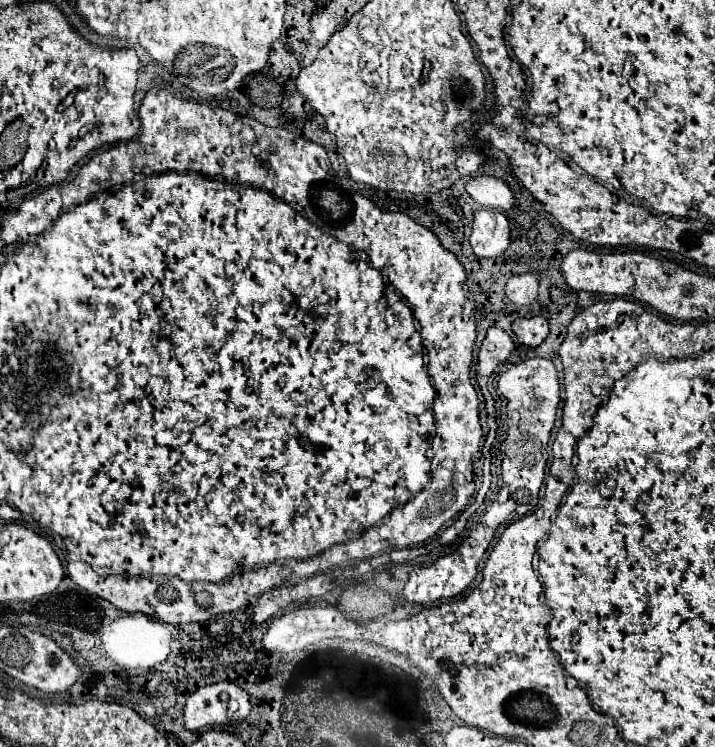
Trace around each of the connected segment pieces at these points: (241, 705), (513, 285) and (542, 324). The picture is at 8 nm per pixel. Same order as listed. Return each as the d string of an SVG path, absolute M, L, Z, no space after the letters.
M214 683L194 691L184 707L188 731L200 731L216 725L234 725L252 711L250 697L234 683Z
M522 273L522 275L514 275L508 279L506 287L504 287L506 297L514 303L514 305L532 305L538 297L538 277L536 273Z
M526 317L512 323L512 331L520 343L528 347L538 347L548 335L548 321L544 317Z

